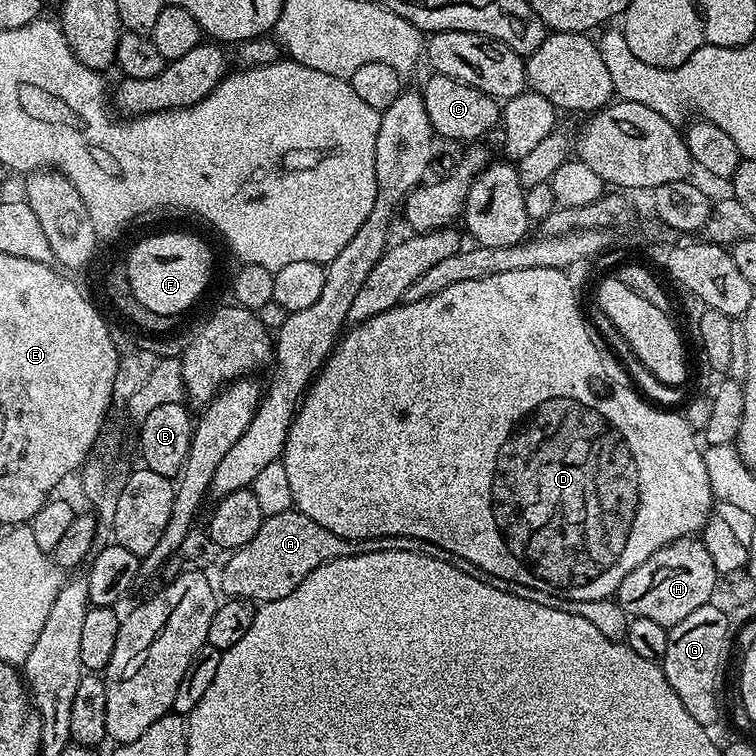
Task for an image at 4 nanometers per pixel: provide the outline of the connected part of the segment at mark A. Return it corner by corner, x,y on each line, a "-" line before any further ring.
291,510
282,514
274,514
264,519
262,526
258,530
258,534
254,534
254,538
250,538
250,542
246,542
246,546
235,549
229,555
232,557
225,562
224,569
220,572
220,584
218,580
218,588
225,597
238,600
263,602
265,600
286,598
286,594
298,590
298,585
302,582
302,578
306,578
306,574
318,570
318,566
322,566
331,560
337,560
343,556
355,556
358,548
362,552
410,550
411,552
426,554
427,556
441,555
440,548
434,546
434,542
426,542
418,538
406,538
405,536
383,536
382,538
374,538
373,540
362,540
357,544
355,540
347,540
338,534
330,534
330,530
326,530
326,526
318,526
318,522
314,522
314,518
306,518
306,514

